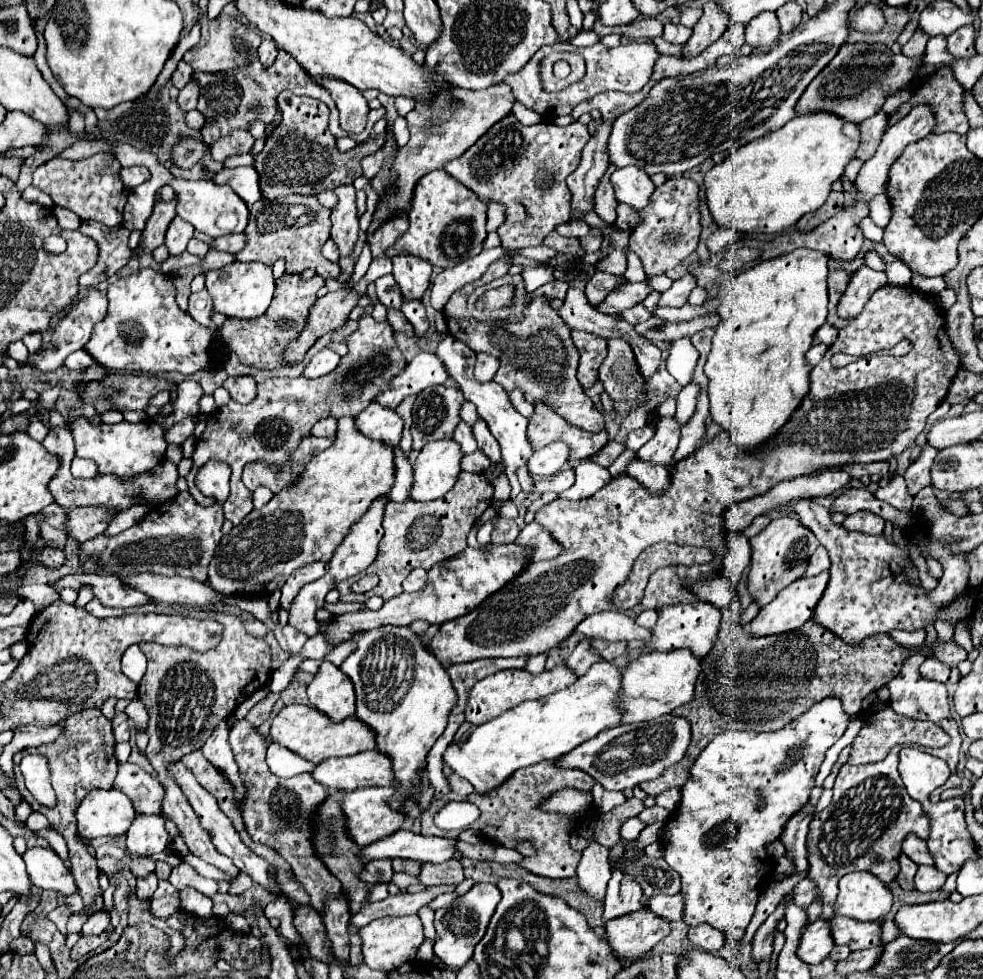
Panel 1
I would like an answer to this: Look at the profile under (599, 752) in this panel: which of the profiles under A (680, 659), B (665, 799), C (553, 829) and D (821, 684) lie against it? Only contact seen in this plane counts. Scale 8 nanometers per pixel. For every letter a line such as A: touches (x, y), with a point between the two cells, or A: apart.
A: touches (647, 720)
B: apart
C: touches (578, 768)
D: touches (685, 751)

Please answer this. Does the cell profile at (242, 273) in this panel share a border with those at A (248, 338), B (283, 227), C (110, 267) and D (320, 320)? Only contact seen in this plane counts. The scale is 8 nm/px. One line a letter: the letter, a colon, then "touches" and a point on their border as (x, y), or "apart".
A: touches (260, 314)
B: touches (253, 261)
C: apart
D: apart

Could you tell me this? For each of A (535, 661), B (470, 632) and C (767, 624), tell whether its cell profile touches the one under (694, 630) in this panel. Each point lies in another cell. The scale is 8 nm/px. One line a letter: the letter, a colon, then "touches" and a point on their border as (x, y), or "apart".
A: apart
B: touches (678, 603)
C: apart

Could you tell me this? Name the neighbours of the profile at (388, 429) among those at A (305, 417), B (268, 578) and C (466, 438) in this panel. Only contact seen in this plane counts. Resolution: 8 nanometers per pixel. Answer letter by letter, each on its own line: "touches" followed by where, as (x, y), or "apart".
A: touches (365, 409)
B: touches (370, 436)
C: apart

